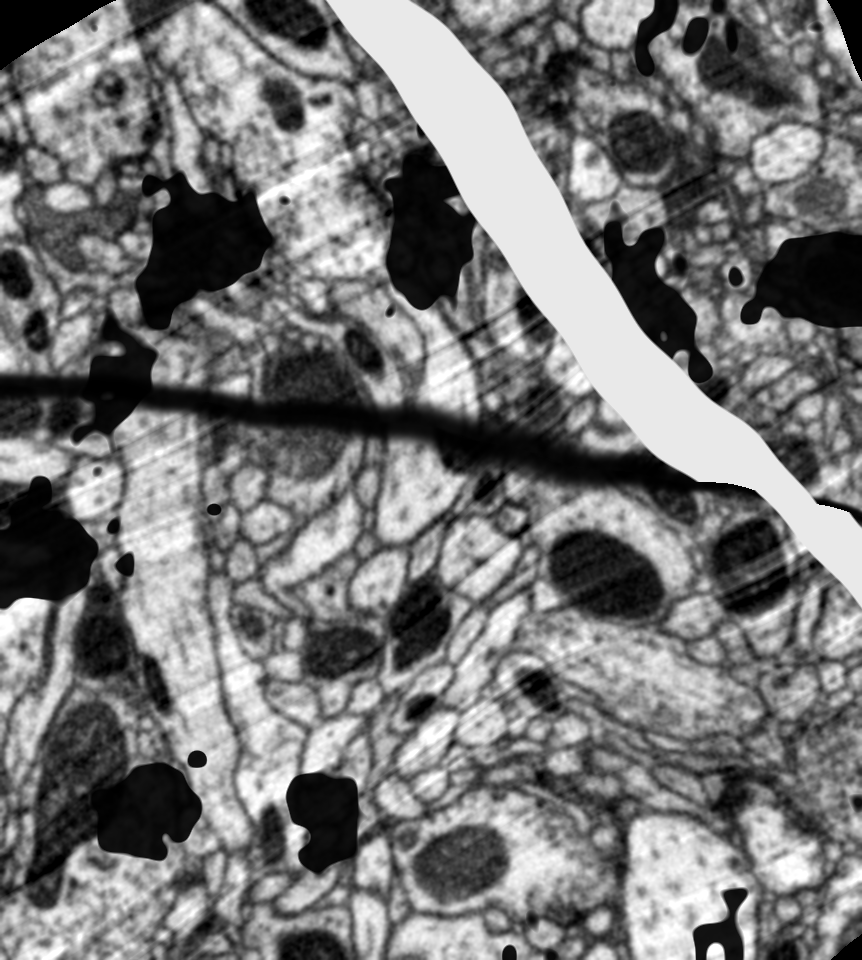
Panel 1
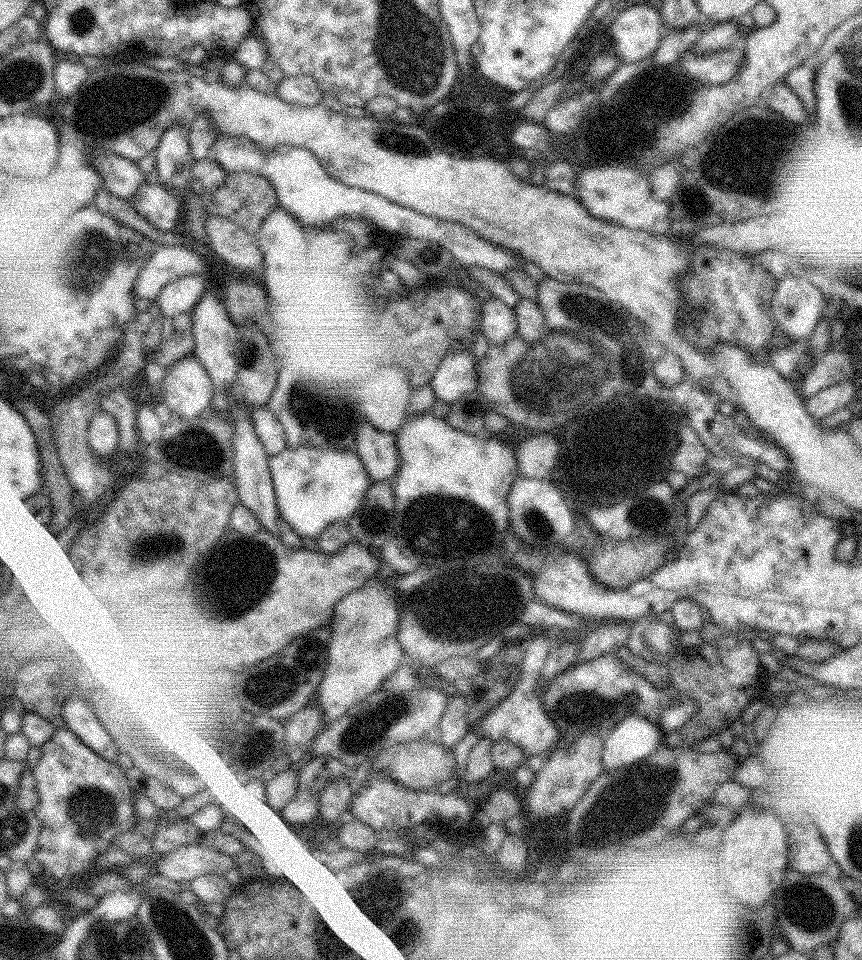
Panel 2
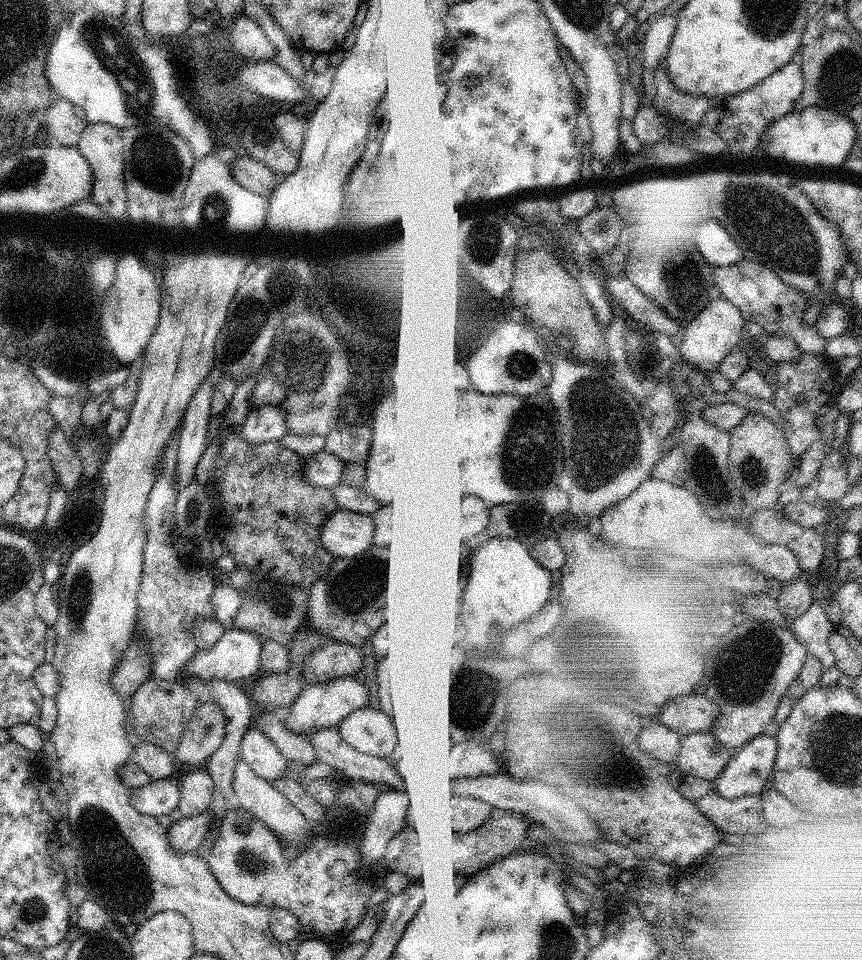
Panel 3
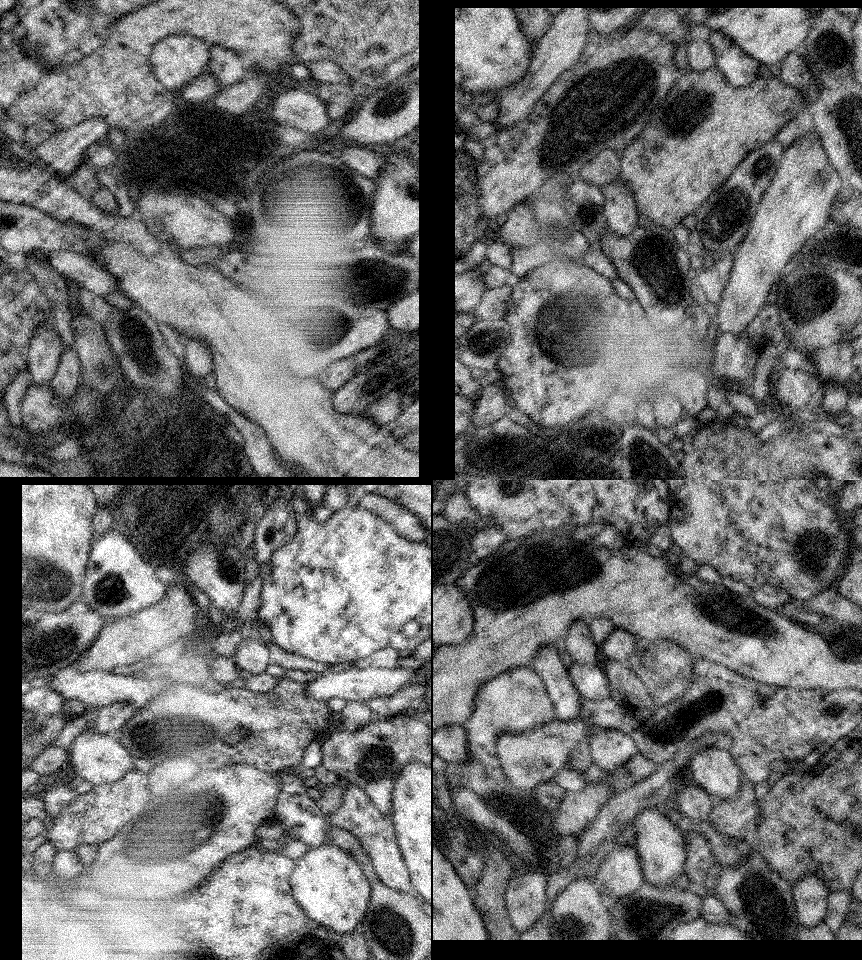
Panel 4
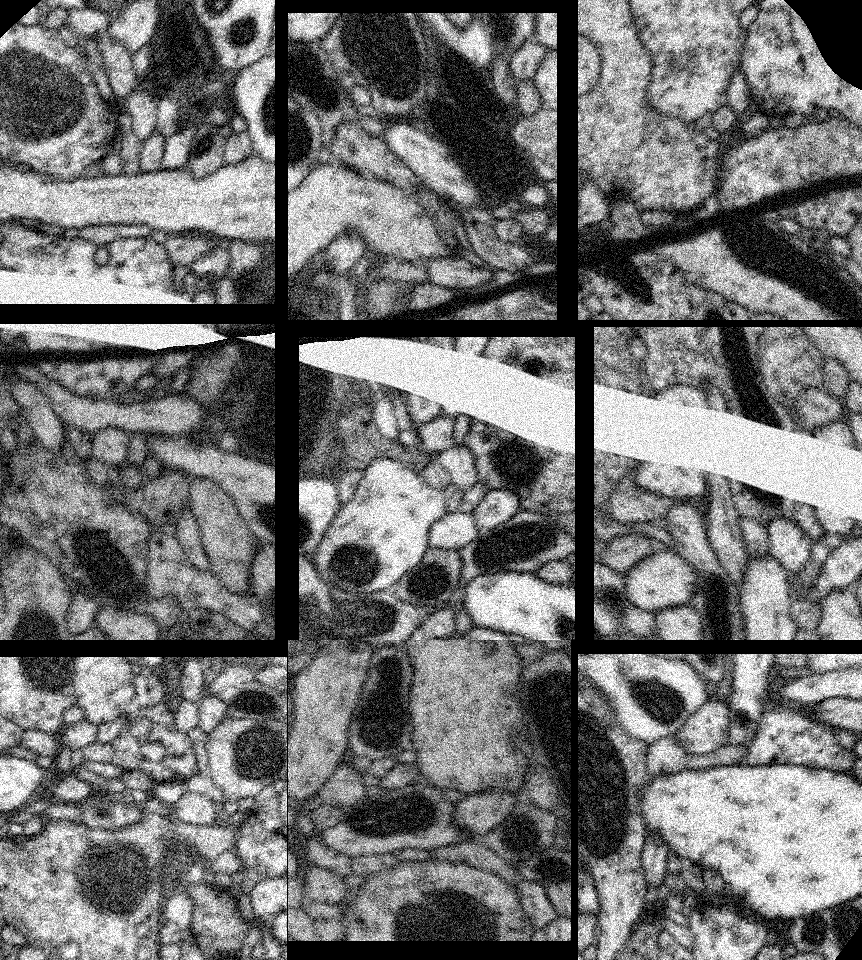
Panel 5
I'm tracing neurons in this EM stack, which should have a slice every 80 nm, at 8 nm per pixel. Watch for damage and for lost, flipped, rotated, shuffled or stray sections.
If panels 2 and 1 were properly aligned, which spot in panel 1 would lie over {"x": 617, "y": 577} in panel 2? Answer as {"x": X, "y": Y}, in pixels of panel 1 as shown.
{"x": 420, "y": 343}

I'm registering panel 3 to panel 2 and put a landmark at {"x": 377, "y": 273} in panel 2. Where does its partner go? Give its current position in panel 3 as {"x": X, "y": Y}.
{"x": 213, "y": 569}

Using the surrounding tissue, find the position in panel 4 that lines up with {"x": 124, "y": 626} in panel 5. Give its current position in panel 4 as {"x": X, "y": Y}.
{"x": 121, "y": 762}

